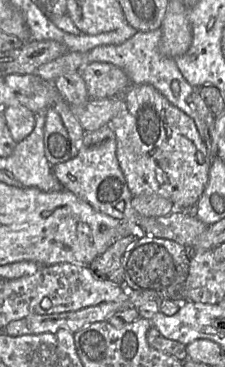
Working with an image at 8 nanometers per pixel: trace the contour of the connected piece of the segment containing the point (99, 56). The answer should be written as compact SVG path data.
M160 27L159 29L147 32L137 31L132 37L121 44L103 45L90 50L87 55L88 64L99 61L118 66L128 75L132 84L152 85L171 104L193 119L198 116L190 106L190 95L195 88L183 77L175 60L161 52L160 43Z

